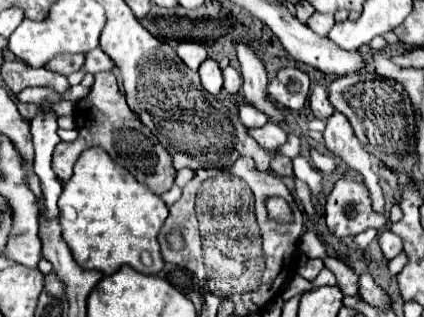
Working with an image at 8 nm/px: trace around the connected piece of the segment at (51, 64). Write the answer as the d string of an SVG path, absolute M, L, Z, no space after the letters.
M80 53L80 55L56 55L52 61L48 61L46 69L56 71L60 75L70 75L70 73L82 69L84 59L86 59L84 53Z

